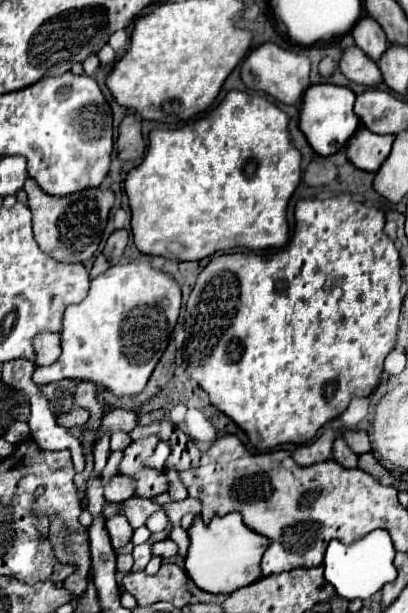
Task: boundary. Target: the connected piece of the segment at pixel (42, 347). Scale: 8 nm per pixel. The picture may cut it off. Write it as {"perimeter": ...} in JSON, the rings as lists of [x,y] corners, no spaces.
{"perimeter":[[[41,333],[39,339],[35,341],[35,351],[37,351],[36,367],[49,366],[61,355],[61,343],[59,335],[55,333]]]}

